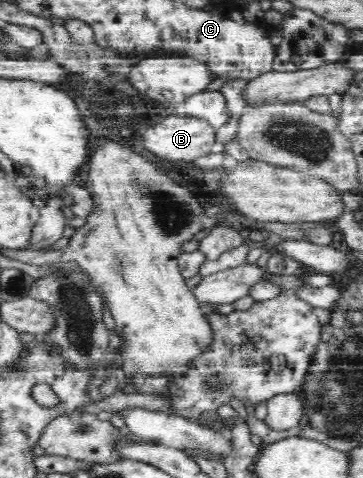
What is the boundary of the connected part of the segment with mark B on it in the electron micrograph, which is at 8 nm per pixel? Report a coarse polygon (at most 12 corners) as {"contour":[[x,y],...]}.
{"contour":[[169,116],[143,135],[145,149],[168,160],[216,151],[209,121]]}

